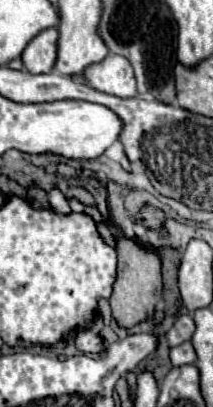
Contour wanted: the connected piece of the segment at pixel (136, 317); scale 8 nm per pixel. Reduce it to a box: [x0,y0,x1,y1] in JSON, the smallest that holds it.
[110,238,162,328]

